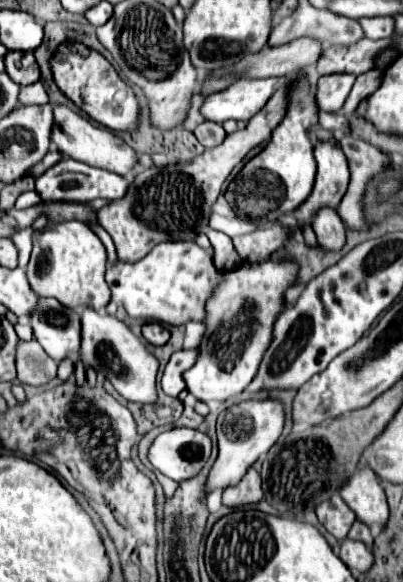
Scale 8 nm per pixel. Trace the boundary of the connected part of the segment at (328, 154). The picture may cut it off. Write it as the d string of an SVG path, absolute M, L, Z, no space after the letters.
M335 139L315 143L317 177L307 201L295 211L299 225L311 223L313 213L321 205L339 205L349 185L349 163Z

